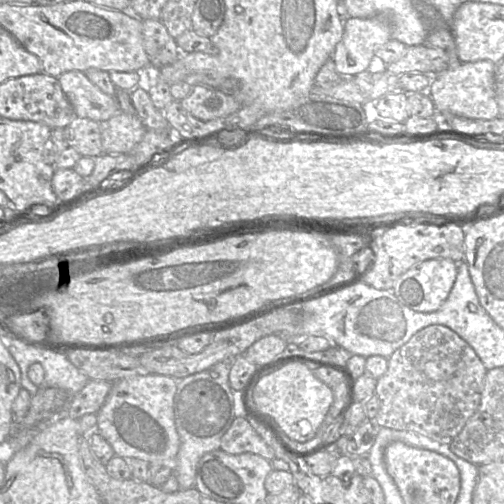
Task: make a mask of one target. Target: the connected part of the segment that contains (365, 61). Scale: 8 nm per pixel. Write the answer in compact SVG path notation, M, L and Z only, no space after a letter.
M344 17L343 25L343 36L332 53L336 71L347 77L374 67L376 50L392 39L386 21Z

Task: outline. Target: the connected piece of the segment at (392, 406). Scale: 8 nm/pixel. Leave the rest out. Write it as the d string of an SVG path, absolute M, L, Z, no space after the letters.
M442 325L428 326L388 358L386 372L377 379L375 394L379 398L379 411L374 423L377 427L416 432L450 445L478 409L486 373L476 352L457 333Z

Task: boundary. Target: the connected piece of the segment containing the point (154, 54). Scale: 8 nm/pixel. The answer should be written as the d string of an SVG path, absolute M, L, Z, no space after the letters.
M142 20L143 47L153 68L174 63L182 52L161 20Z

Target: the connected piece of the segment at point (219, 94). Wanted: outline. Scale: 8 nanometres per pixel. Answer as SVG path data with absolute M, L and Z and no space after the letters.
M200 85L193 87L191 93L180 102L186 111L201 121L209 121L220 117L227 117L241 108L241 105L236 101L233 95L220 89Z

